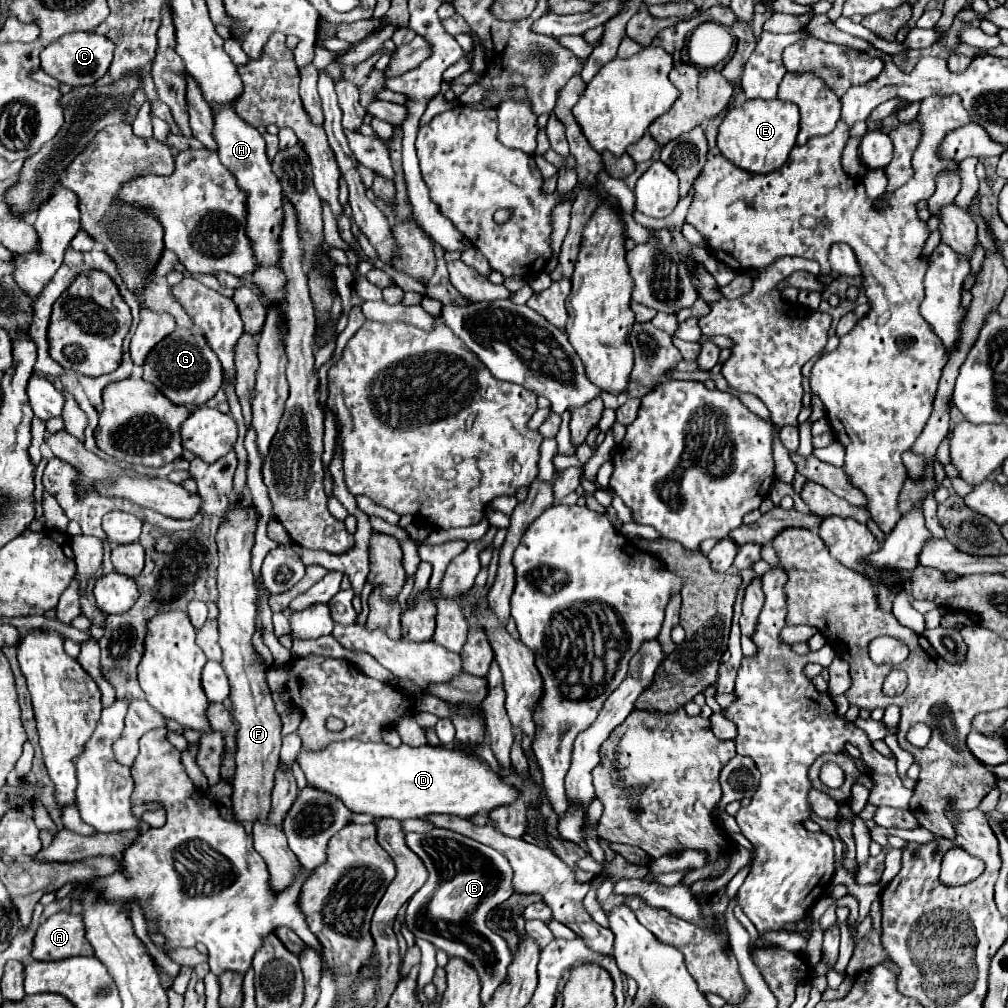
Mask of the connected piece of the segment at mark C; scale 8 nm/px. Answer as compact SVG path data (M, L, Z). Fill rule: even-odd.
M95 32L67 34L65 38L59 38L57 42L49 44L41 52L41 68L49 76L57 78L63 84L69 84L71 88L95 84L107 72L111 60L113 60L113 42L101 34L95 34Z

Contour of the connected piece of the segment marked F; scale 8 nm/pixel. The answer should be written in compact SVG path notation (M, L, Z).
M233 504L229 518L217 532L219 548L219 576L217 576L217 624L219 646L223 650L221 666L229 678L231 716L237 722L237 748L235 748L235 776L233 776L233 812L241 820L265 820L269 812L269 794L273 788L273 774L279 764L281 750L281 718L275 712L271 690L265 680L263 660L257 656L251 638L255 634L255 586L251 574L251 546L255 542L257 514L245 510L243 504Z

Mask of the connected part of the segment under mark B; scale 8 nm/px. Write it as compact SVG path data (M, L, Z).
M435 828L427 834L411 832L411 834L407 834L405 840L407 840L407 846L425 862L425 866L429 870L429 878L427 878L425 886L421 890L417 890L417 894L409 900L405 924L417 938L429 940L439 950L447 952L447 956L461 958L461 960L469 962L477 970L477 976L481 980L481 1004L487 1004L489 998L493 998L495 990L505 980L507 966L513 958L507 942L501 936L497 936L495 932L491 932L485 924L487 914L515 892L513 884L511 884L513 882L511 864L509 864L507 856L497 852L495 848L485 846L477 840L471 840L467 836L461 836L461 834L445 830L445 828Z

